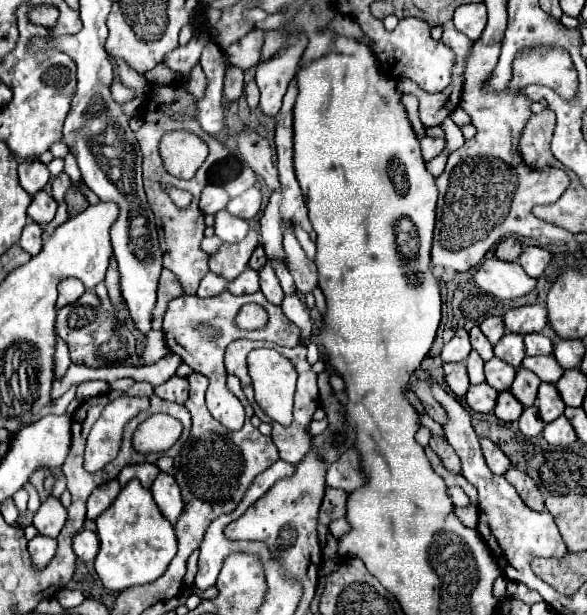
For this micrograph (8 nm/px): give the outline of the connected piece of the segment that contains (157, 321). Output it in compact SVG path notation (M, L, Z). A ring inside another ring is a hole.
M164 268L162 276L160 276L160 284L158 284L158 302L156 302L154 318L152 318L154 330L162 330L162 318L164 318L164 312L168 308L168 302L182 296L182 294L184 294L184 288L180 286L178 278L170 270Z

